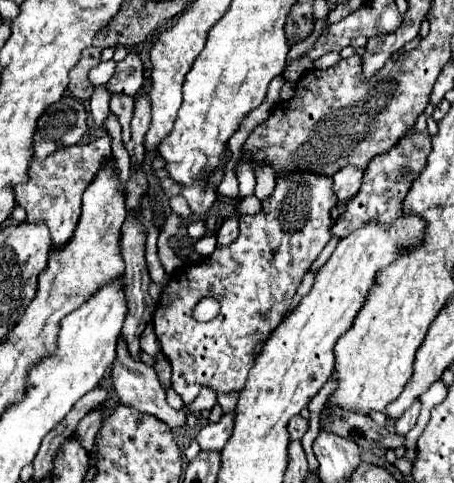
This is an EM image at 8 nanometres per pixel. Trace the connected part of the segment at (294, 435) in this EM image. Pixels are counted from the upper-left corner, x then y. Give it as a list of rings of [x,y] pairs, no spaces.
[[[297,414],[295,418],[291,418],[291,422],[289,422],[291,440],[301,440],[303,434],[307,432],[307,428],[309,428],[309,418],[305,418],[305,416],[301,416],[301,414]]]

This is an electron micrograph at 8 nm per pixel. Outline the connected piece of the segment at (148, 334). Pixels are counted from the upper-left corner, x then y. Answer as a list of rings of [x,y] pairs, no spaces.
[[[151,322],[147,324],[147,328],[145,328],[145,332],[143,332],[143,336],[141,336],[141,350],[143,352],[147,352],[147,354],[157,354],[157,352],[161,352],[159,350],[159,342],[157,342],[157,338],[155,338],[155,332],[153,332],[153,328],[151,328]]]

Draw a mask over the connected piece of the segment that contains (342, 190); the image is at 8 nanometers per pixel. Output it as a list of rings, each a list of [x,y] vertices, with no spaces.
[[[347,166],[347,168],[339,170],[333,176],[333,192],[335,192],[335,196],[339,200],[351,200],[359,192],[361,178],[363,178],[363,172],[357,170],[357,168]]]

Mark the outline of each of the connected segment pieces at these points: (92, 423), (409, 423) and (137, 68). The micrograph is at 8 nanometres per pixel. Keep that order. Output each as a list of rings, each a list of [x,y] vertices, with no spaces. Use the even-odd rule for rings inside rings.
[[[101,404],[101,406],[97,406],[97,408],[93,408],[81,422],[79,422],[79,426],[77,426],[77,438],[79,438],[79,442],[87,448],[87,450],[93,450],[93,440],[95,440],[95,436],[97,436],[97,432],[99,432],[99,426],[101,426],[101,422],[103,422],[103,418],[109,414],[109,406],[105,406],[105,404]]]
[[[417,398],[415,404],[413,404],[411,408],[407,408],[407,410],[403,412],[403,416],[395,422],[395,432],[407,434],[407,432],[415,426],[415,420],[417,420],[417,416],[419,416],[419,410],[421,410],[421,402],[419,402],[419,398]]]
[[[129,52],[121,64],[117,64],[115,74],[109,80],[109,92],[125,92],[133,96],[143,84],[143,64],[139,64],[137,52]]]

